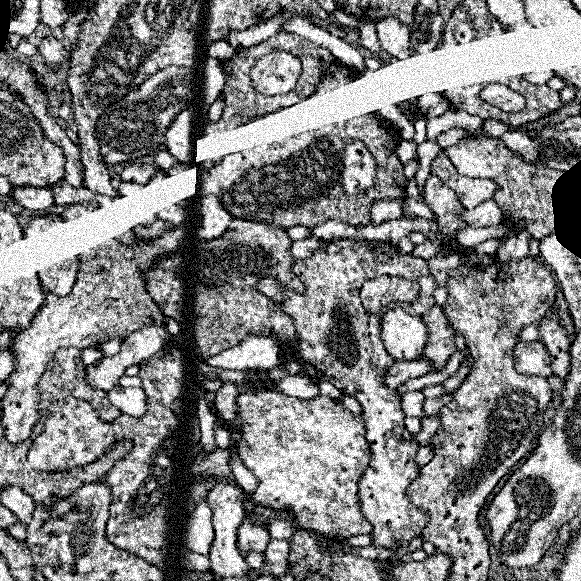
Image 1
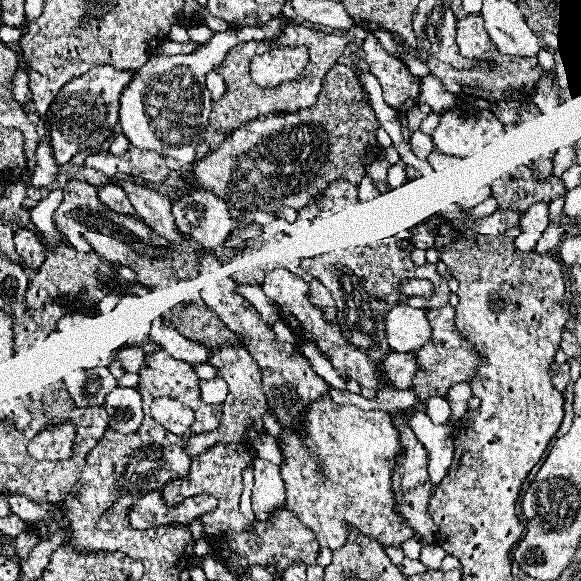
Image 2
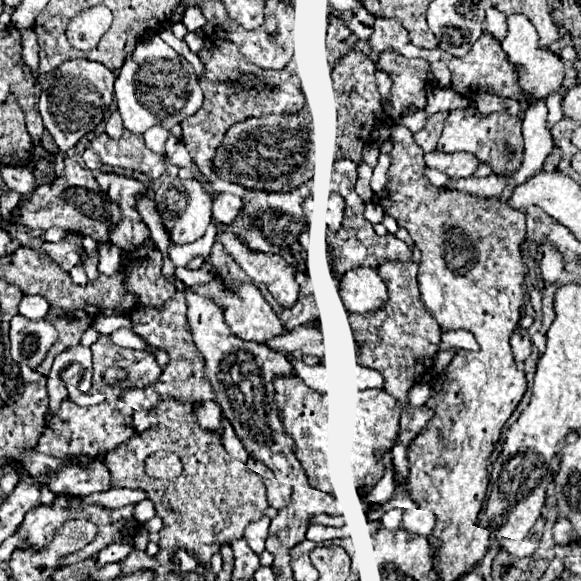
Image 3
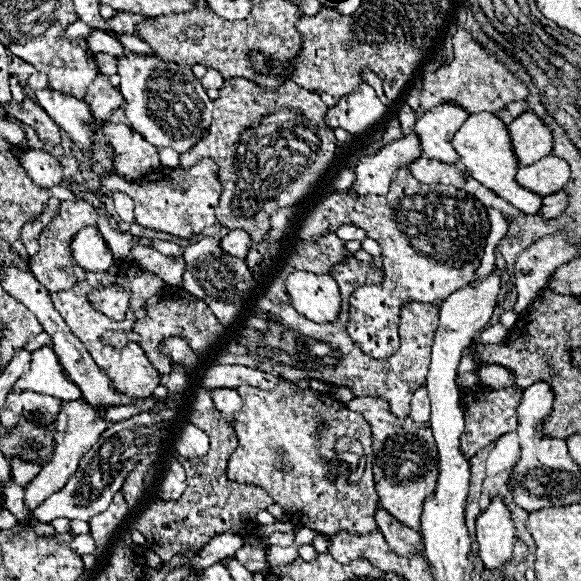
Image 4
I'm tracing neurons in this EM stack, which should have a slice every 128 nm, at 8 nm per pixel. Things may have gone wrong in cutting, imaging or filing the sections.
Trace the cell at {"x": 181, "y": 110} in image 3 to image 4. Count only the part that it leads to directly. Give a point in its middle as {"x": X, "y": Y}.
{"x": 166, "y": 105}

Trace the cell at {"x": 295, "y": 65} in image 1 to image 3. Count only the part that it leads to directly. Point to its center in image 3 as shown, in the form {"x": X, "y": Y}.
{"x": 271, "y": 46}

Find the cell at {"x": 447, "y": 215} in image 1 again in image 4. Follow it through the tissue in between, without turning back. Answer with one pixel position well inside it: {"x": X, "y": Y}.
{"x": 405, "y": 31}

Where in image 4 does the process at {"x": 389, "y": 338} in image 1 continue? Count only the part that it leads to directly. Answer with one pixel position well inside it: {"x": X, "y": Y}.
{"x": 316, "y": 297}

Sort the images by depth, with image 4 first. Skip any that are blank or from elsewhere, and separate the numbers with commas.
4, 3, 2, 1

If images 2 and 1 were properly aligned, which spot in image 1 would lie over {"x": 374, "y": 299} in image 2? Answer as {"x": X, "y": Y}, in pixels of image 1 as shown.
{"x": 353, "y": 304}

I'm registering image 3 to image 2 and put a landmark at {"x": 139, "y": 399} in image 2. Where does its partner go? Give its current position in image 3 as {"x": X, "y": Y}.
{"x": 86, "y": 356}

